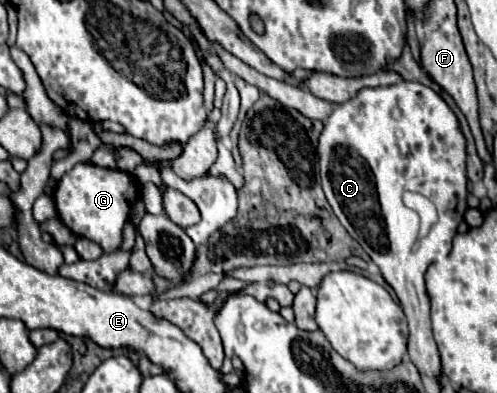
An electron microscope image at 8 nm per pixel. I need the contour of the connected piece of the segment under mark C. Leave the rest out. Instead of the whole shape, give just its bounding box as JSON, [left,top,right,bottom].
[317,81,467,377]

